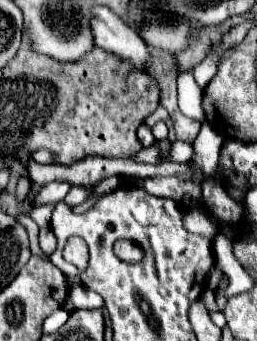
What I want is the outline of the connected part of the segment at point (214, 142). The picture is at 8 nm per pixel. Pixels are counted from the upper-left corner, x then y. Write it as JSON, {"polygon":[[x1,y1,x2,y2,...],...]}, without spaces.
{"polygon":[[204,122,200,134,192,142,194,154,192,154,191,159,202,174,214,174,216,172,218,152,222,148,222,142,224,142,224,138,214,128,210,128,208,122]]}

